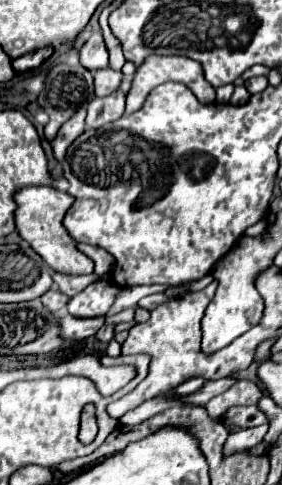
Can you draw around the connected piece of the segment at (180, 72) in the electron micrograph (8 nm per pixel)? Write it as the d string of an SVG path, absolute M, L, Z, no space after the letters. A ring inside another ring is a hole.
M151 56L135 72L133 86L127 94L127 112L137 112L149 92L163 82L181 82L189 86L201 102L215 100L215 90L205 80L199 62L187 56Z

